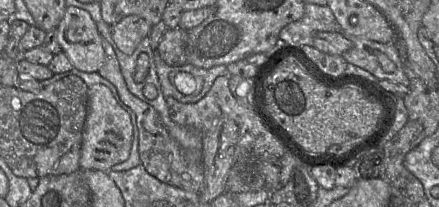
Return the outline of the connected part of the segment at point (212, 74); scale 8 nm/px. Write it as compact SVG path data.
M157 49L154 50L154 61L164 97L172 97L181 103L198 102L208 93L217 77L228 74L225 65L210 69L191 64L171 67L160 57Z

